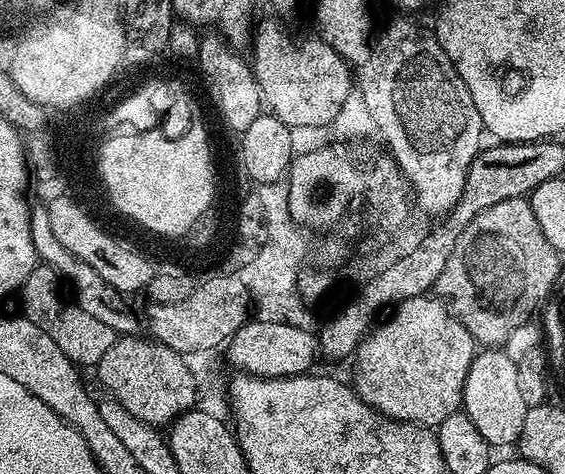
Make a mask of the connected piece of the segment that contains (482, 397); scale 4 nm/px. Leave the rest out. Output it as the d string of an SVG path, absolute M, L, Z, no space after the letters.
M486 347L475 356L464 383L462 409L470 416L472 423L476 423L476 431L484 435L491 447L513 446L524 427L527 407L519 394L517 367L518 363L513 362L501 348Z

